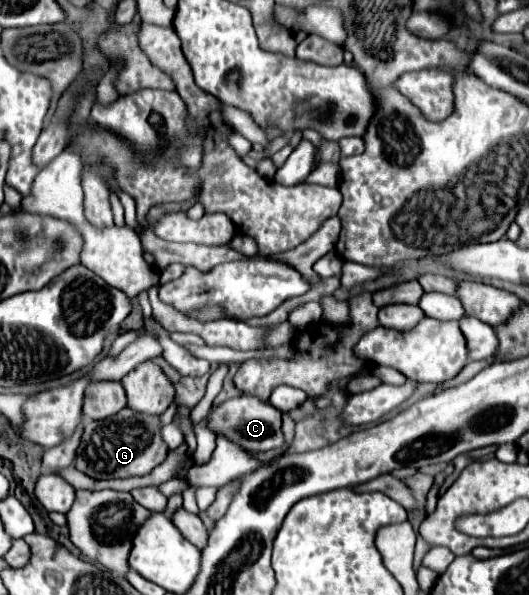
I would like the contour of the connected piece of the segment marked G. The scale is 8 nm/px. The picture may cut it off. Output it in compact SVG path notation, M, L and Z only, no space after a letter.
M129 408L121 410L113 418L87 422L81 444L77 448L75 468L95 480L145 476L159 466L169 452L169 446L161 438L161 420L153 414L137 414Z

